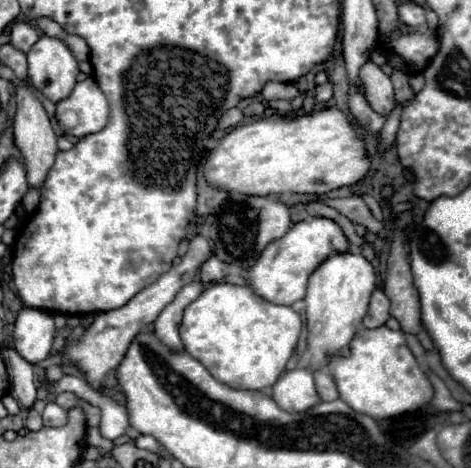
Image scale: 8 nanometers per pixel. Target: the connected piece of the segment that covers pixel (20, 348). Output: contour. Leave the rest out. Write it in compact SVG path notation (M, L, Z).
M25 308L17 314L13 348L31 364L45 360L51 352L55 338L53 316L45 310Z

